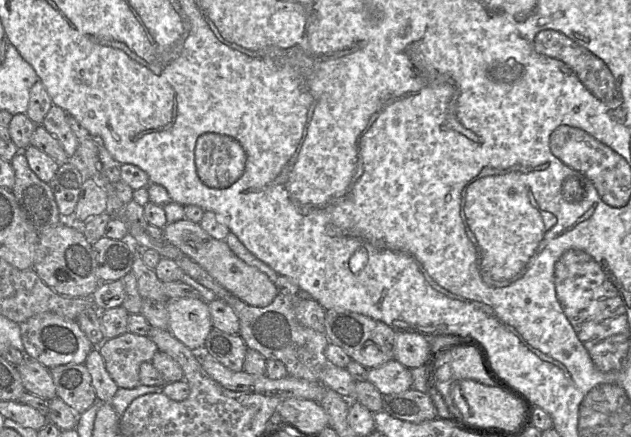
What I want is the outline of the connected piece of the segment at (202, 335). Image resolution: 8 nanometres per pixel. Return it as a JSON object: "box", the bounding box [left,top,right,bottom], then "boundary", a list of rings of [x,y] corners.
{"box":[165,298,213,352],"boundary":[[[177,298],[165,304],[169,332],[193,352],[200,351],[213,329],[208,303],[203,299]]]}

